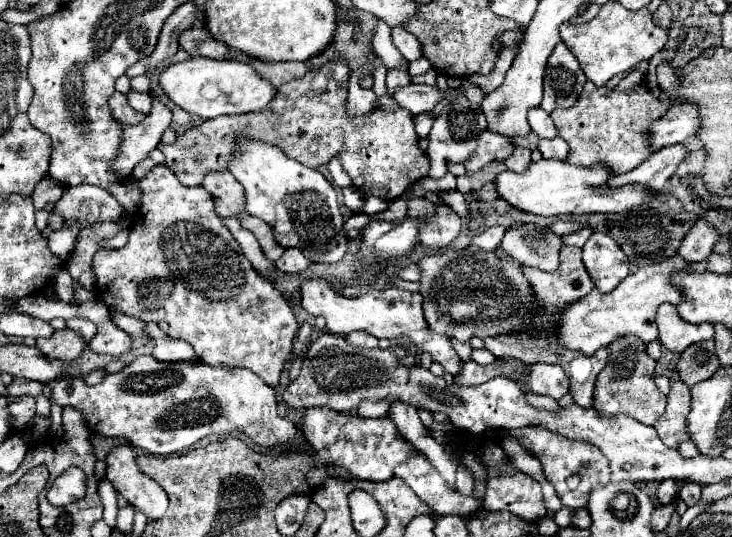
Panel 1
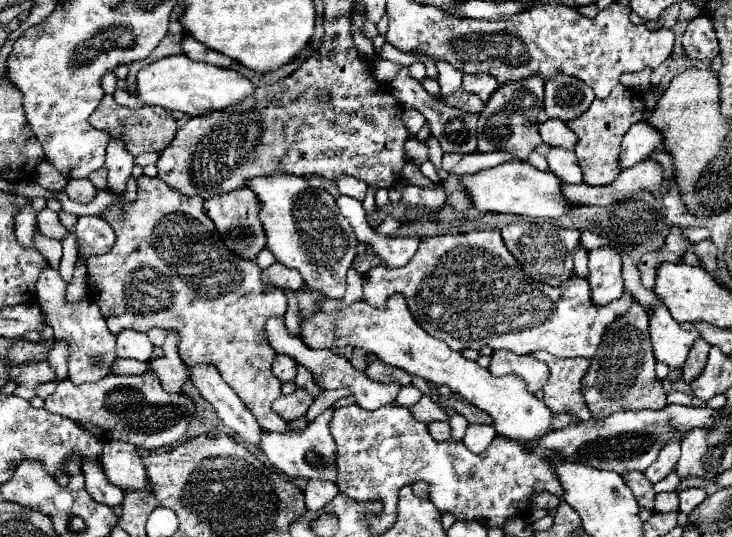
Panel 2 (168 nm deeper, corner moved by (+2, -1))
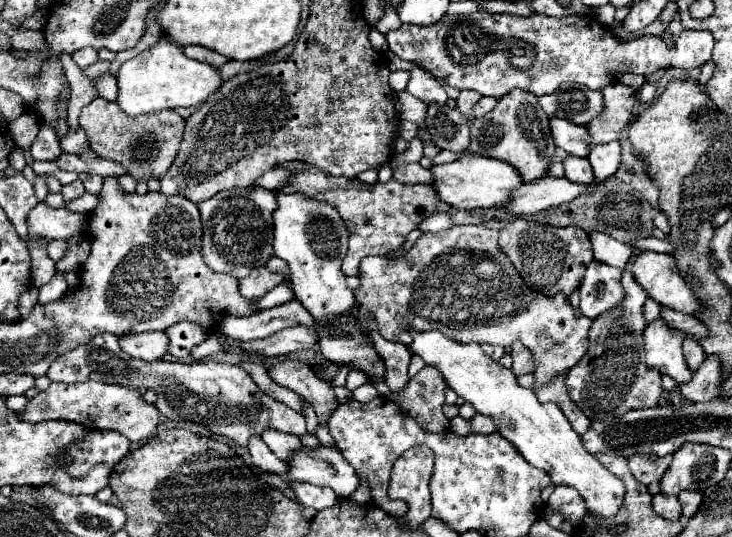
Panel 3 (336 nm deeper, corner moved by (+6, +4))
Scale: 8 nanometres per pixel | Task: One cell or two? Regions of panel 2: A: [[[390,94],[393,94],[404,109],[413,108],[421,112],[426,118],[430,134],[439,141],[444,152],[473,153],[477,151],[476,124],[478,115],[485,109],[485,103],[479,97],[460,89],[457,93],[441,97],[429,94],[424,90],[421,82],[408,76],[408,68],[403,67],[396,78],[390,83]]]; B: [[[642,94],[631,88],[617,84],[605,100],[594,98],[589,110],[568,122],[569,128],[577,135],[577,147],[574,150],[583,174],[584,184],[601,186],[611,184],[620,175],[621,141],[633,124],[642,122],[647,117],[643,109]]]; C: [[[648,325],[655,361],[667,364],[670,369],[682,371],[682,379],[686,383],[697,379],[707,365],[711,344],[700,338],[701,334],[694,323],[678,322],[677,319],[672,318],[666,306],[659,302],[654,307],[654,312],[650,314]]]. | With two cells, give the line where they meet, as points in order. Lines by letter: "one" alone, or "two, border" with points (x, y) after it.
A: two, border (442, 97), (445, 103), (477, 115)
B: one
C: two, border (699, 338), (690, 346), (682, 365), (682, 370)

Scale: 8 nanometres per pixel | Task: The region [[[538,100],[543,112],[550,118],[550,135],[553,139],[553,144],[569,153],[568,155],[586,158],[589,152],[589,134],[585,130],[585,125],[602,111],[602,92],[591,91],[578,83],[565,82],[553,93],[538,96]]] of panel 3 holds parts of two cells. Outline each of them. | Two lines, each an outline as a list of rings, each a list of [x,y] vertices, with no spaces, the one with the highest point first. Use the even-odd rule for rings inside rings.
[[[565,82],[553,93],[538,96],[539,105],[549,118],[559,117],[585,126],[603,108],[603,95],[578,83]]]
[[[559,117],[550,118],[550,135],[553,144],[576,157],[586,158],[589,148],[589,134],[585,126],[576,125]]]

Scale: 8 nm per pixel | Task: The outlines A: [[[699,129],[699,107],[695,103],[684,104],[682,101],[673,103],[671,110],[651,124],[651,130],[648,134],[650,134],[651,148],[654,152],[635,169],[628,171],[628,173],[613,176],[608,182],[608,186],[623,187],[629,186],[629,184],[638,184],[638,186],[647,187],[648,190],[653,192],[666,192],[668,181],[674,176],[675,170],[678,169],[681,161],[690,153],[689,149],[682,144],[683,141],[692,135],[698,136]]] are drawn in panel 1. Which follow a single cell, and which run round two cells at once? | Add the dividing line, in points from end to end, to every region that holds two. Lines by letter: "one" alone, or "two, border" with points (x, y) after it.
A: two, border (681, 144), (676, 142), (668, 146), (662, 146), (654, 152)

